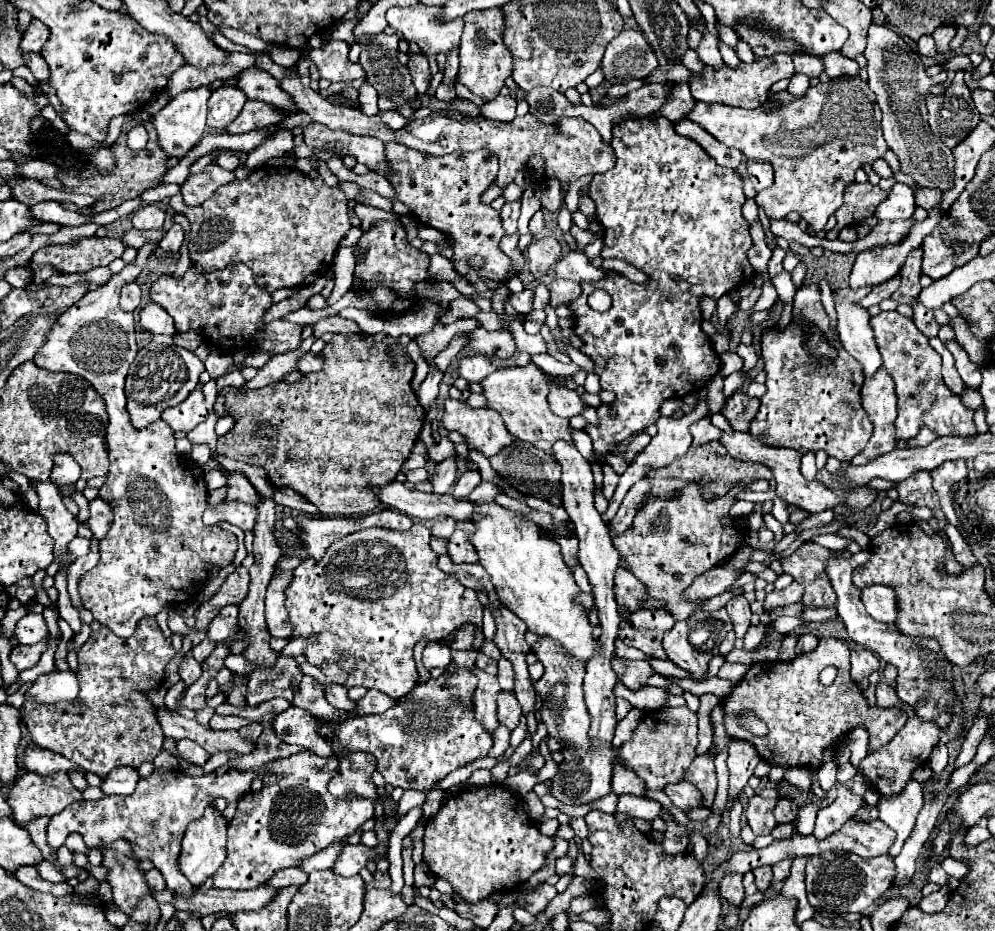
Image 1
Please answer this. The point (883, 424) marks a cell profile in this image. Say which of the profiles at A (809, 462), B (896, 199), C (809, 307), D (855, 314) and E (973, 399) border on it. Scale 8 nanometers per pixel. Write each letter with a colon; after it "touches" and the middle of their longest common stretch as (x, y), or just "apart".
A: apart
B: apart
C: touches (868, 418)
D: touches (875, 373)
E: apart

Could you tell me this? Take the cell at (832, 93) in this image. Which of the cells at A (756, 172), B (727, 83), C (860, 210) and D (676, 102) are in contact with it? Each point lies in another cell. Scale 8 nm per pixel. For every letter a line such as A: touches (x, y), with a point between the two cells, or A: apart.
A: touches (772, 168)
B: touches (728, 105)
C: touches (842, 196)
D: touches (690, 109)

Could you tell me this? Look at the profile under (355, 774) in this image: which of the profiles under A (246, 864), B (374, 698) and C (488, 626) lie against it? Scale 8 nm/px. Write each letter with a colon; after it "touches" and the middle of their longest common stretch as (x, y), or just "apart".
A: touches (343, 798)
B: apart
C: apart

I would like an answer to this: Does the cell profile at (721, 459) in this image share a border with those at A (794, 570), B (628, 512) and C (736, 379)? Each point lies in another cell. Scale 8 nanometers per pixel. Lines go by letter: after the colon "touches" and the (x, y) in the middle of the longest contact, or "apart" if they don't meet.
A: apart
B: touches (650, 486)
C: apart

